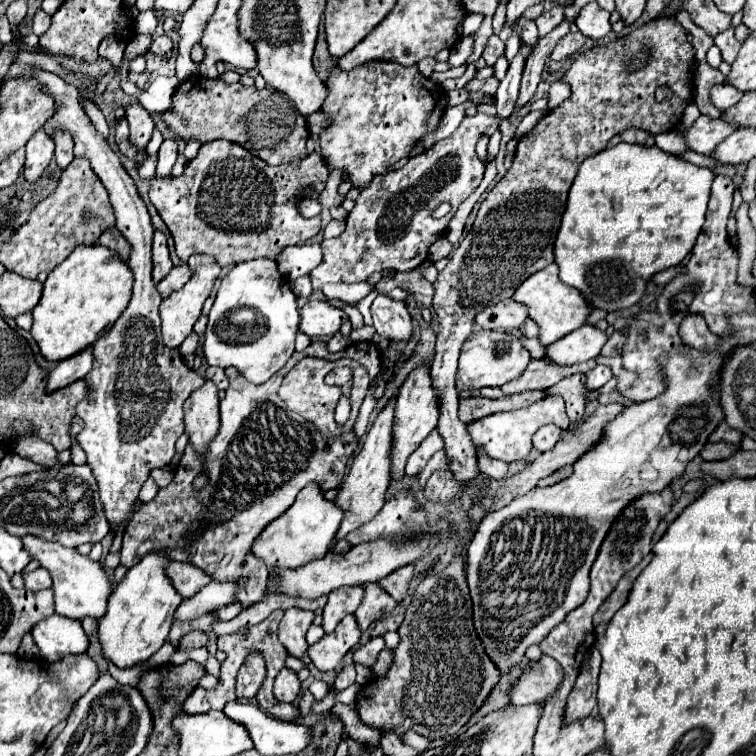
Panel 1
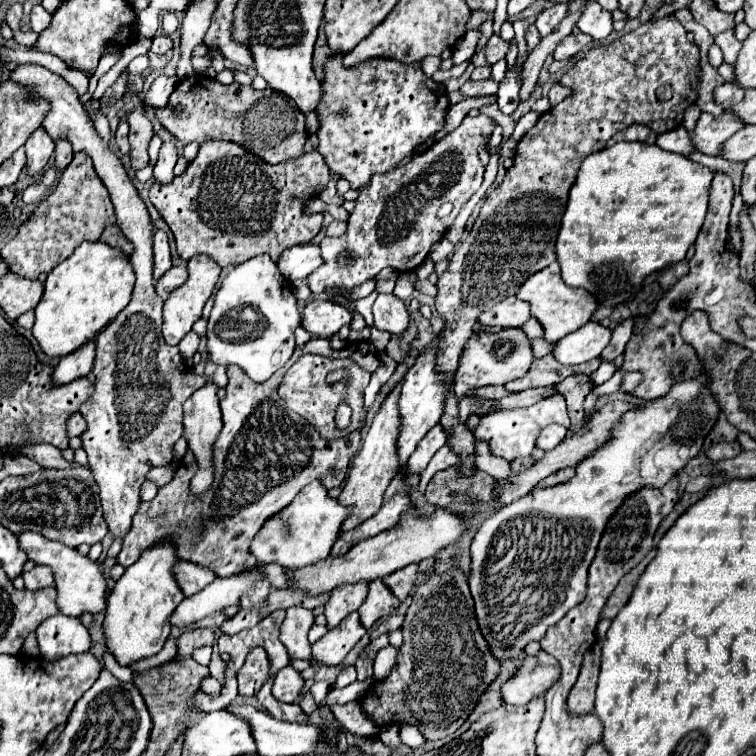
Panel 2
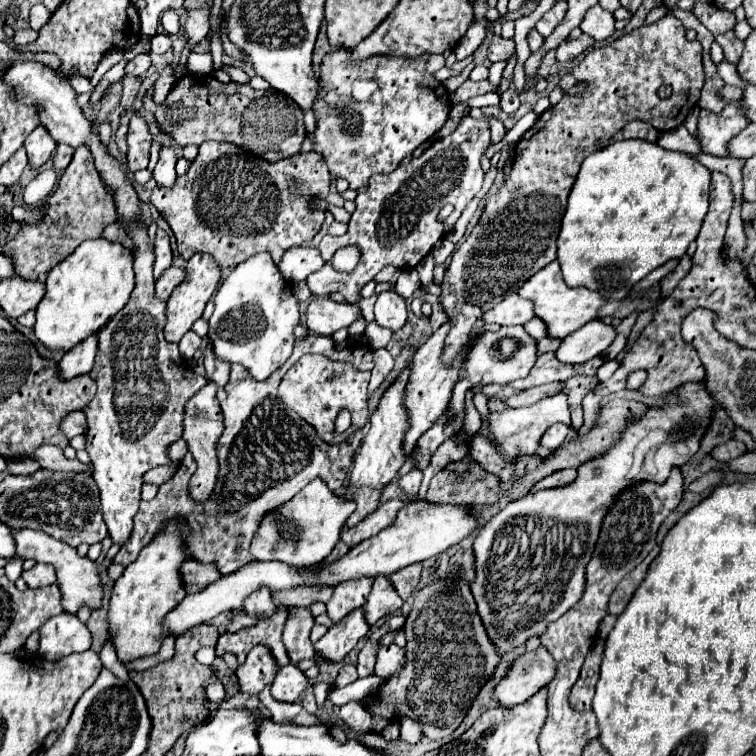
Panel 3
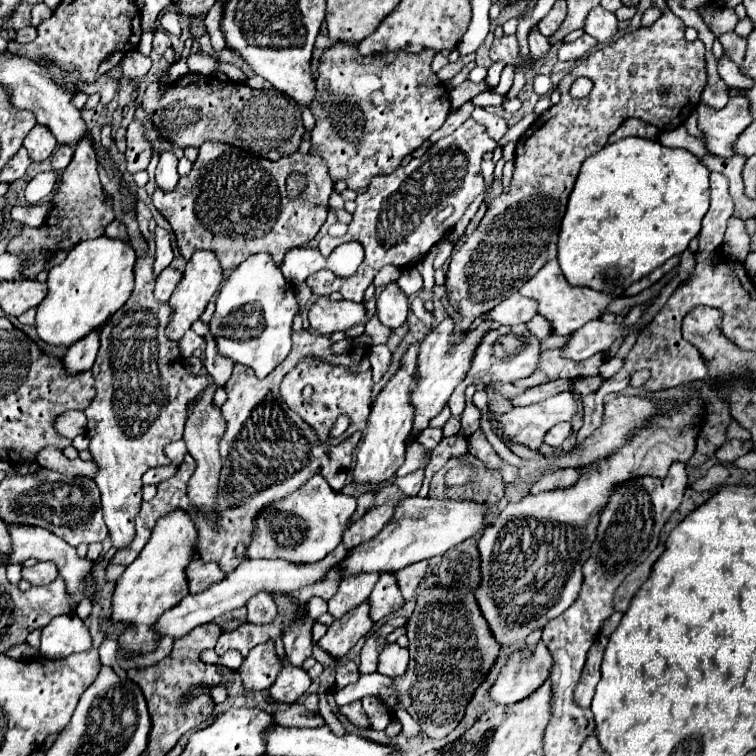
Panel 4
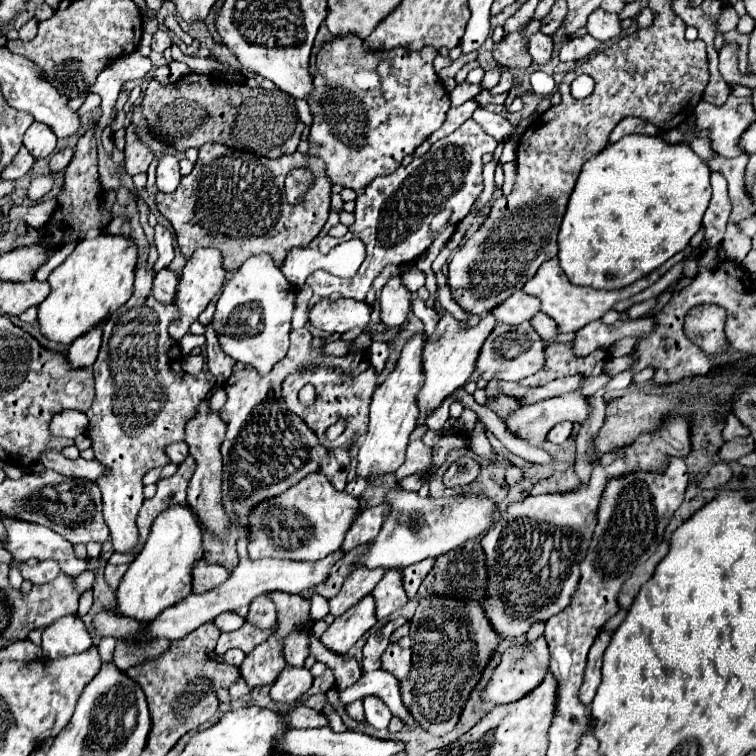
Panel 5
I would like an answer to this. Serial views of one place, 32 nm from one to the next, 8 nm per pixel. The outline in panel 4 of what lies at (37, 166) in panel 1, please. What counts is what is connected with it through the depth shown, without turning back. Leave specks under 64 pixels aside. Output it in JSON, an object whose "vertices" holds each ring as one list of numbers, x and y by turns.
{"vertices":[[36,124,36,128,32,128,32,132,24,138,24,148,28,150,32,162,44,162,54,152,56,140,50,136,50,132,44,126]]}

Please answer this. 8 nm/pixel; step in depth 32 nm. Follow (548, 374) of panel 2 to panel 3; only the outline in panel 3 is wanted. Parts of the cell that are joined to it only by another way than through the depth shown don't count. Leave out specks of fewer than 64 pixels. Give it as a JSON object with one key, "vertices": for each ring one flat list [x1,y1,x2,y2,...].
{"vertices":[[548,352,536,360,534,368,530,370,530,374,526,378,514,380,508,386,516,388,516,390,526,390,526,388,534,388,534,386,550,384,550,382,562,382,562,380,576,376,576,374,594,376,602,362,604,362,604,358,596,356,584,364,560,364,560,360,556,360,556,354]]}

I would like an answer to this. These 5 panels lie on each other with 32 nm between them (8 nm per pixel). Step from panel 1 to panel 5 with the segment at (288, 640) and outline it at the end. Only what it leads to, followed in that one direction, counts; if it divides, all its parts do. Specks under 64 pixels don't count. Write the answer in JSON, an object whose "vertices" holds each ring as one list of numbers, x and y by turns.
{"vertices":[[298,628,284,638,286,664,304,666,304,660,308,658,308,654,310,654,310,636,306,628]]}

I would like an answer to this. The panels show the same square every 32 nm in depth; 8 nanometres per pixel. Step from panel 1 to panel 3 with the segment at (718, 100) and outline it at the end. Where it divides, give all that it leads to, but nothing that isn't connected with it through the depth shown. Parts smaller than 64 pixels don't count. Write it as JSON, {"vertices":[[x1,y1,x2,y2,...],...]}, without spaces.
{"vertices":[[724,84,724,86,720,88,718,96,720,96,722,100,726,100,726,104,730,104,730,102,738,102,738,100,742,100,744,90,738,88,738,86,728,86,728,84]]}

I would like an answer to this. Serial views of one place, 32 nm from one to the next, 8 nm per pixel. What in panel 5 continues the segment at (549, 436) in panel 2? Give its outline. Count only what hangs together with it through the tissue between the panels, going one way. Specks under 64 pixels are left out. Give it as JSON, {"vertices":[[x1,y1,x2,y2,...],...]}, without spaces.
{"vertices":[[568,422,568,424,556,424,556,426,548,432,546,440,552,442,552,444,564,444,564,442,568,440,570,432,572,432,572,424,570,424,570,422]]}

